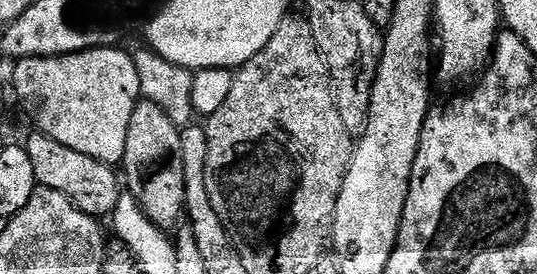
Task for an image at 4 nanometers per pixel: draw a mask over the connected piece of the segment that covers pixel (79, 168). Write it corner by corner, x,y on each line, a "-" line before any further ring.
34,132
30,139
25,139
24,145
28,158
32,160
34,180
39,187
60,192
72,205
80,208
80,212
89,214
91,218
102,220
105,214
106,217
113,215
124,193
119,171
115,167
94,160
92,156
84,156
84,152
72,152
72,148
56,144
56,140
47,138
41,132

